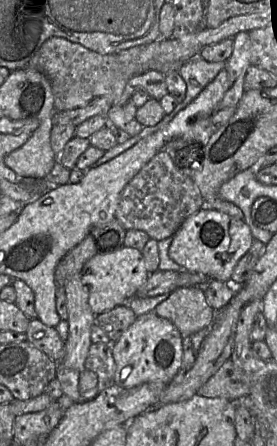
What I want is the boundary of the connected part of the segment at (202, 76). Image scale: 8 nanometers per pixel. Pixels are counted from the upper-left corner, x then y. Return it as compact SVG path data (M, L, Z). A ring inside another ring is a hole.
M195 55L191 59L185 61L178 72L186 83L186 97L178 104L178 99L175 98L176 106L172 113L176 115L180 110L187 106L199 95L205 86L215 79L220 70L225 67L226 61L208 62L200 55Z

